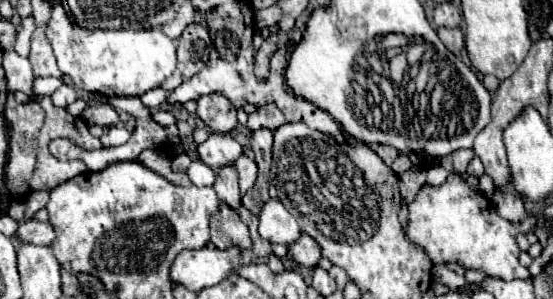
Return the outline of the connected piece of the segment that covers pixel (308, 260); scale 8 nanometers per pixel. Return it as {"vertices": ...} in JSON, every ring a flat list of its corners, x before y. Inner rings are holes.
{"vertices":[[302,234,300,240,288,248,288,254,292,256,294,262,298,262,300,266,306,266,306,268,316,268,318,260,322,258,320,244,314,238,310,238,308,234]]}

